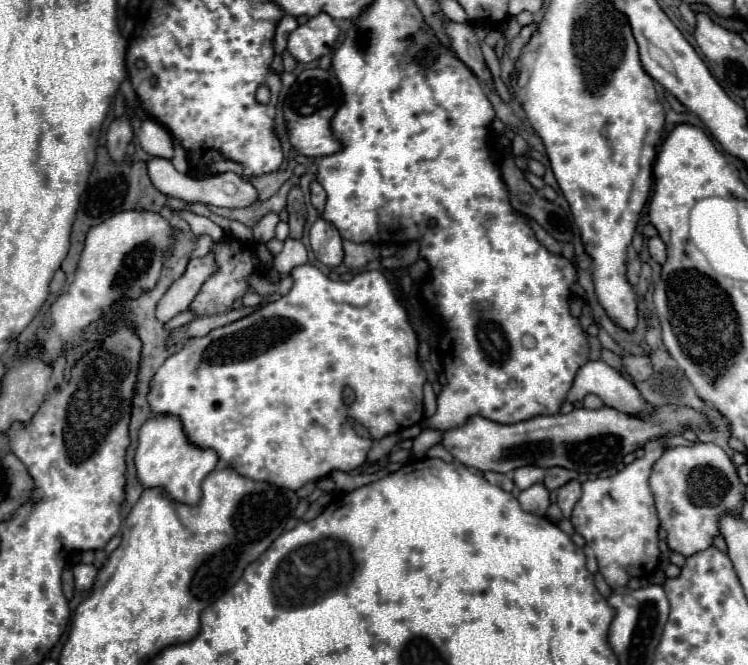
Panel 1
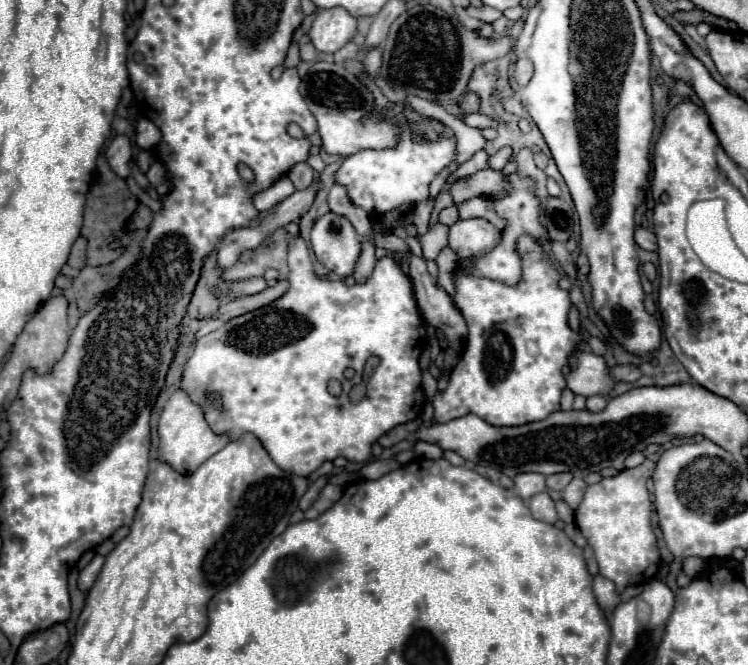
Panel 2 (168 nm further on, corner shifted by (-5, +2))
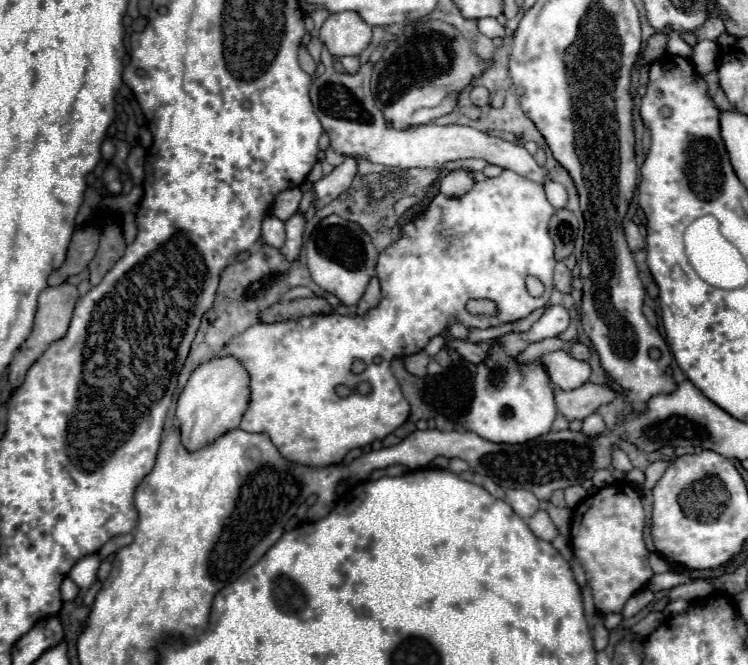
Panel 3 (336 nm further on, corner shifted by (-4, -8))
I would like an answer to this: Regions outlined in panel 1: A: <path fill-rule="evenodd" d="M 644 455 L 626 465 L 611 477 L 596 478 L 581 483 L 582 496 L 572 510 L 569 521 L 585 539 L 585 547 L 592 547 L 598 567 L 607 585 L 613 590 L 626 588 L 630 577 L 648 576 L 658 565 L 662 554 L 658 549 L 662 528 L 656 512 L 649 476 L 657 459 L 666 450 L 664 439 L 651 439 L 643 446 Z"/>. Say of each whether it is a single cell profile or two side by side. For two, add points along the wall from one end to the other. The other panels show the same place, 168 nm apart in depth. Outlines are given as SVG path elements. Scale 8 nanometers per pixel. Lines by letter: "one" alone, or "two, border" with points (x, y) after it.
A: one

